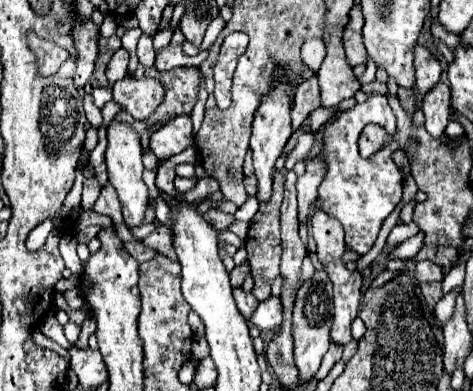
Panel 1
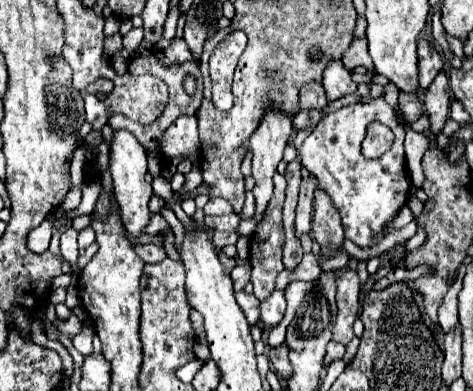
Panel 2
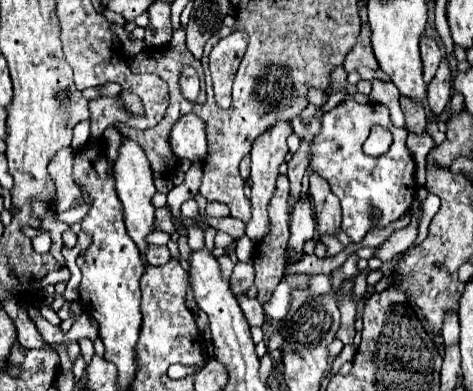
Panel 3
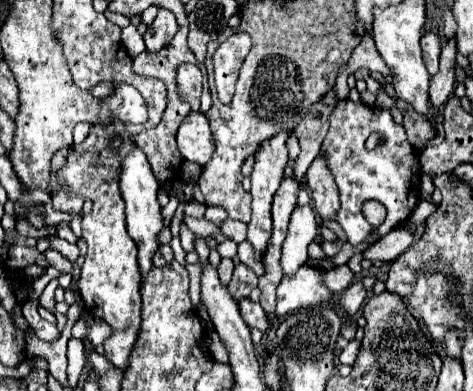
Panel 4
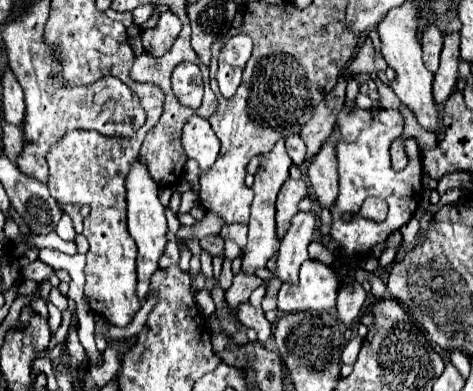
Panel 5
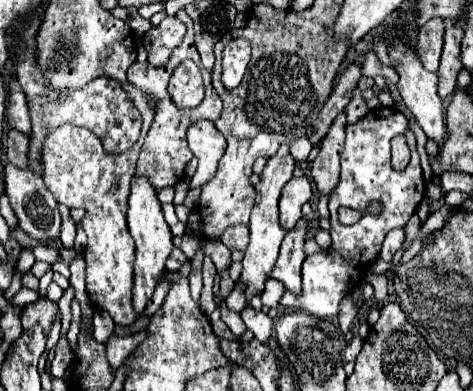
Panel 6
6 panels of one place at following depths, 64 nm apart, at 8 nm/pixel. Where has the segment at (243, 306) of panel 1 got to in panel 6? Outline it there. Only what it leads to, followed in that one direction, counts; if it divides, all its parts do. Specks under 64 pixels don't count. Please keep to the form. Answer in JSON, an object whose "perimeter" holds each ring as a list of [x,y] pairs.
{"perimeter":[[[244,308],[240,312],[244,324],[248,326],[248,330],[254,334],[256,340],[260,342],[266,342],[272,334],[272,318],[268,314],[264,314],[262,310],[254,310],[254,308]]]}

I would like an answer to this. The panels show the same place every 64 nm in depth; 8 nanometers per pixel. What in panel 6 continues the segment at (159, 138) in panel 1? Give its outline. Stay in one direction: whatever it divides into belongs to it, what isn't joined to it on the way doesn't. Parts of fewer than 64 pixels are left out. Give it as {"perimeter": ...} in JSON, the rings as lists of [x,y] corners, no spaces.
{"perimeter":[[[200,120],[188,128],[188,146],[192,154],[198,158],[198,170],[190,180],[190,189],[200,188],[212,176],[216,176],[218,162],[224,154],[226,140],[220,132],[216,132],[216,126],[208,120]]]}

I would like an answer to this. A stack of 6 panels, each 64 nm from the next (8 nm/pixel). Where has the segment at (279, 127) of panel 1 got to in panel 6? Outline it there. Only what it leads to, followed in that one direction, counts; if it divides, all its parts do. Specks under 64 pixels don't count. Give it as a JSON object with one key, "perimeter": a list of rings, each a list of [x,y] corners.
{"perimeter":[[[282,144],[280,150],[268,160],[264,172],[260,174],[260,182],[256,184],[256,204],[254,204],[252,216],[250,216],[250,244],[248,244],[246,252],[244,252],[242,274],[240,274],[240,282],[246,286],[244,296],[248,300],[248,306],[250,306],[250,300],[254,296],[264,292],[264,284],[270,278],[274,262],[278,258],[280,242],[288,234],[288,230],[284,230],[280,226],[280,220],[278,220],[278,216],[280,216],[278,200],[280,200],[280,192],[282,192],[284,184],[292,178],[294,168],[296,168],[296,162],[294,162],[294,158],[290,154],[290,148],[288,148],[288,144]]]}

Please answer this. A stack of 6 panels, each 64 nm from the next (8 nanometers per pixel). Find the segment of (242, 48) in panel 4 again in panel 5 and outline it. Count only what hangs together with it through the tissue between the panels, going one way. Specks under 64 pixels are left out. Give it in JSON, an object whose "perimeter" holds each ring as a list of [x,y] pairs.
{"perimeter":[[[246,34],[232,36],[220,50],[218,56],[218,86],[224,98],[230,98],[240,86],[244,64],[250,60],[252,40]]]}

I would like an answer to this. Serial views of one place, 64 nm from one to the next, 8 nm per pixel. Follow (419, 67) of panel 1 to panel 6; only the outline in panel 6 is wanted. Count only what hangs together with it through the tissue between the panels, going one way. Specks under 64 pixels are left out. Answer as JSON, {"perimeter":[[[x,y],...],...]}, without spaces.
{"perimeter":[[[432,18],[430,22],[426,22],[416,38],[414,50],[420,56],[420,62],[424,64],[426,70],[438,72],[438,64],[440,64],[440,52],[442,52],[442,36],[444,36],[444,20],[440,18]]]}

